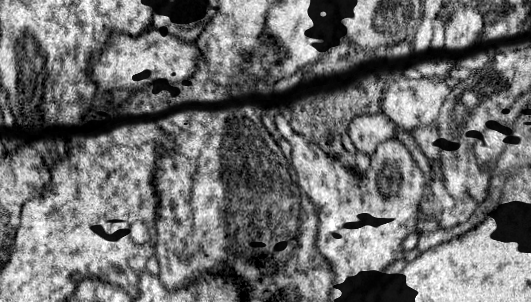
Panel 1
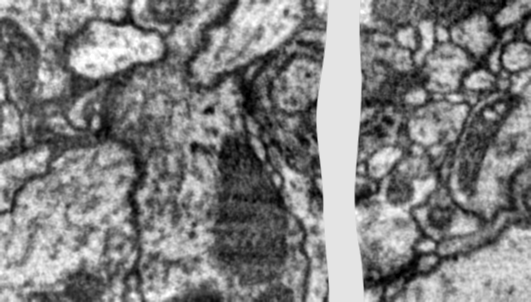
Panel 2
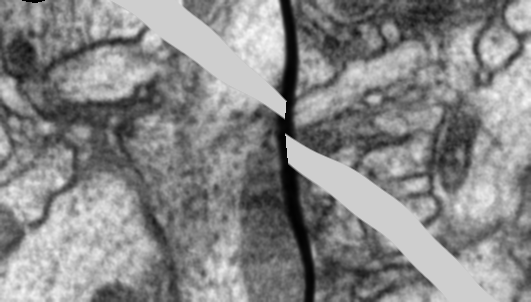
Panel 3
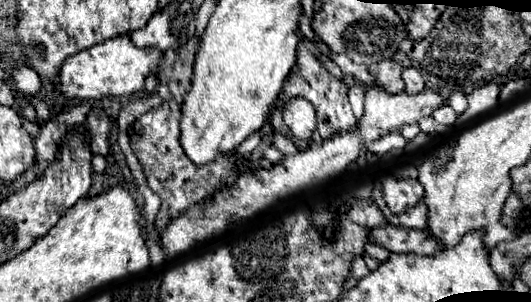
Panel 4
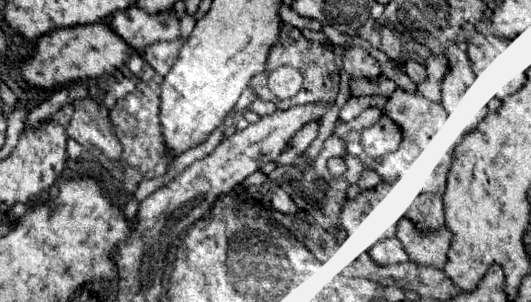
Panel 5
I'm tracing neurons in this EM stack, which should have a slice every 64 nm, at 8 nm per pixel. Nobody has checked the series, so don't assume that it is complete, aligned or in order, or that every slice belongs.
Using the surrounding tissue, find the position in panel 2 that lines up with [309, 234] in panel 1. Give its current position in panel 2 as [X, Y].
[292, 241]

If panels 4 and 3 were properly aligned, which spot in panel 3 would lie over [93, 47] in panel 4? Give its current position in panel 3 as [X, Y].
[81, 52]

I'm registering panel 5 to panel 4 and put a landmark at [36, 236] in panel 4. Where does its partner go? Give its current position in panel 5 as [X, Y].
[23, 209]

